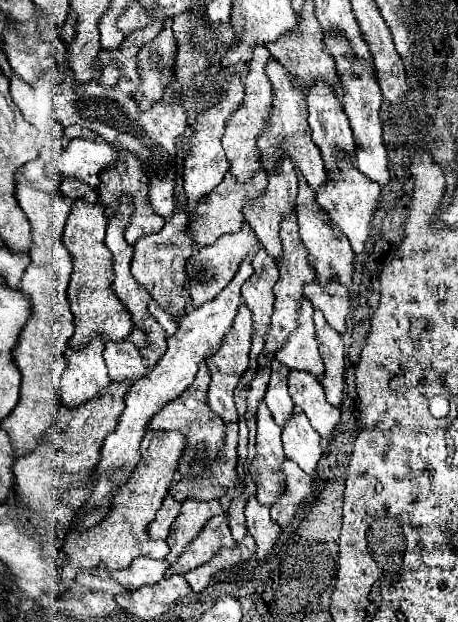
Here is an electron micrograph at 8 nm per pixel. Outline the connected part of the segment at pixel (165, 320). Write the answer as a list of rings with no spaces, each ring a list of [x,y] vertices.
[[[151,297],[151,301],[149,301],[149,313],[157,319],[157,323],[165,329],[165,333],[167,333],[167,337],[173,337],[175,333],[177,333],[177,319],[175,319],[175,315],[171,313],[171,311],[167,311],[165,307],[161,307],[153,297]]]

